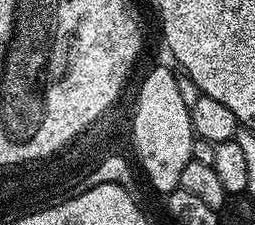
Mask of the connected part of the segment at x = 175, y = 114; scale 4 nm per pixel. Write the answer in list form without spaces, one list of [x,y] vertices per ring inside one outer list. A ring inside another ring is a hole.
[[[157,66],[154,68],[153,71],[150,72],[149,75],[146,76],[145,79],[141,80],[139,82],[139,85],[136,87],[136,99],[135,101],[132,103],[132,107],[131,107],[131,114],[133,114],[133,150],[135,153],[137,153],[137,160],[135,159],[136,165],[139,167],[140,170],[140,166],[141,165],[141,170],[143,173],[145,173],[145,178],[147,181],[150,182],[151,185],[154,186],[155,189],[158,190],[159,193],[161,193],[161,196],[167,196],[168,194],[170,194],[172,192],[172,190],[178,189],[179,187],[179,176],[183,176],[183,168],[187,168],[187,164],[191,161],[193,161],[193,139],[195,137],[194,132],[193,132],[193,121],[191,120],[191,116],[189,115],[190,112],[190,107],[187,104],[183,104],[183,96],[179,93],[179,84],[177,83],[177,74],[174,73],[174,71],[169,71],[167,67],[165,66]]]

